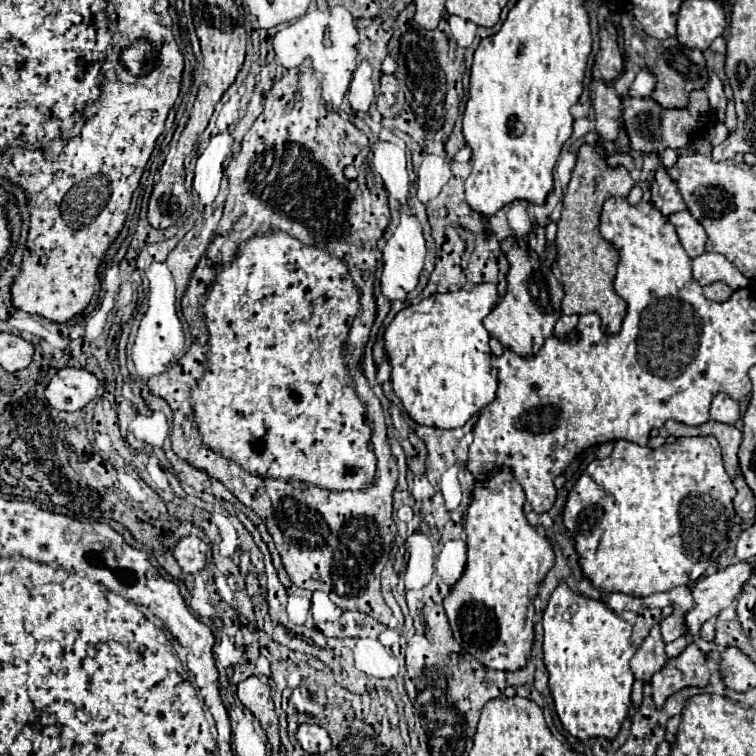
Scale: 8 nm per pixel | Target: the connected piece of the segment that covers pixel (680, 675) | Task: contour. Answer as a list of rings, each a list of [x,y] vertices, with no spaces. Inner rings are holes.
[[[690,643],[688,649],[680,653],[680,659],[668,659],[662,671],[652,677],[650,685],[656,709],[662,709],[664,701],[684,687],[706,687],[708,679],[710,673],[706,673],[706,653],[702,653],[694,643]]]

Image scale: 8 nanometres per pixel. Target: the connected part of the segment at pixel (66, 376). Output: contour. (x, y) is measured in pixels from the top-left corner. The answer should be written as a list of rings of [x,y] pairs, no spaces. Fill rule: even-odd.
[[[60,369],[46,387],[48,403],[58,411],[80,411],[98,393],[100,381],[86,369]]]

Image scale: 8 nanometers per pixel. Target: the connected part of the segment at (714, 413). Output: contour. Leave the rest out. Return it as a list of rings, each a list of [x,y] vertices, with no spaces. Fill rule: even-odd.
[[[718,393],[712,401],[712,409],[710,409],[710,419],[714,421],[722,421],[728,425],[734,425],[740,419],[740,411],[738,411],[738,403],[734,399],[730,399],[730,395],[726,393]]]

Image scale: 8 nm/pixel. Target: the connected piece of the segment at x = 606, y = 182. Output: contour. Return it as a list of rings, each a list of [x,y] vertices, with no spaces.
[[[582,145],[578,149],[578,161],[572,171],[572,179],[566,187],[564,193],[564,207],[562,207],[562,217],[558,221],[558,233],[556,233],[556,249],[558,249],[558,267],[560,267],[560,281],[564,285],[565,296],[561,309],[564,315],[586,315],[586,313],[596,313],[602,319],[602,331],[608,335],[616,335],[622,327],[622,319],[626,315],[626,301],[614,291],[614,275],[616,275],[616,265],[618,265],[618,251],[600,237],[598,223],[600,223],[600,211],[602,203],[610,197],[626,197],[628,191],[632,189],[634,181],[630,173],[624,167],[610,169],[606,165],[606,159],[602,159],[602,153],[596,151],[592,145]]]

